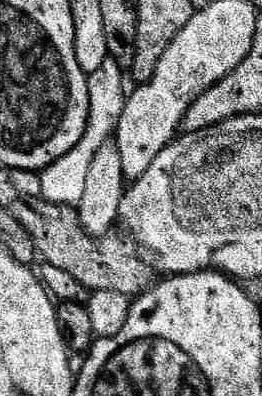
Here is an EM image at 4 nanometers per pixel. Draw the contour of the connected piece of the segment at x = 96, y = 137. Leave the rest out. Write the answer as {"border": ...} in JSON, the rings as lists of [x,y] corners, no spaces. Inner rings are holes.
{"border":[[[110,60],[88,75],[89,100],[92,105],[89,108],[89,119],[87,120],[87,128],[83,132],[83,140],[79,140],[79,144],[75,144],[75,148],[71,148],[71,152],[67,152],[67,156],[55,160],[40,171],[42,178],[40,197],[60,206],[74,208],[79,204],[79,200],[83,200],[87,172],[91,169],[91,162],[95,160],[95,152],[99,152],[99,148],[110,145],[111,139],[117,133],[117,125],[119,124],[120,114],[123,112],[127,94],[125,78],[121,74],[124,74],[122,66]]]}

